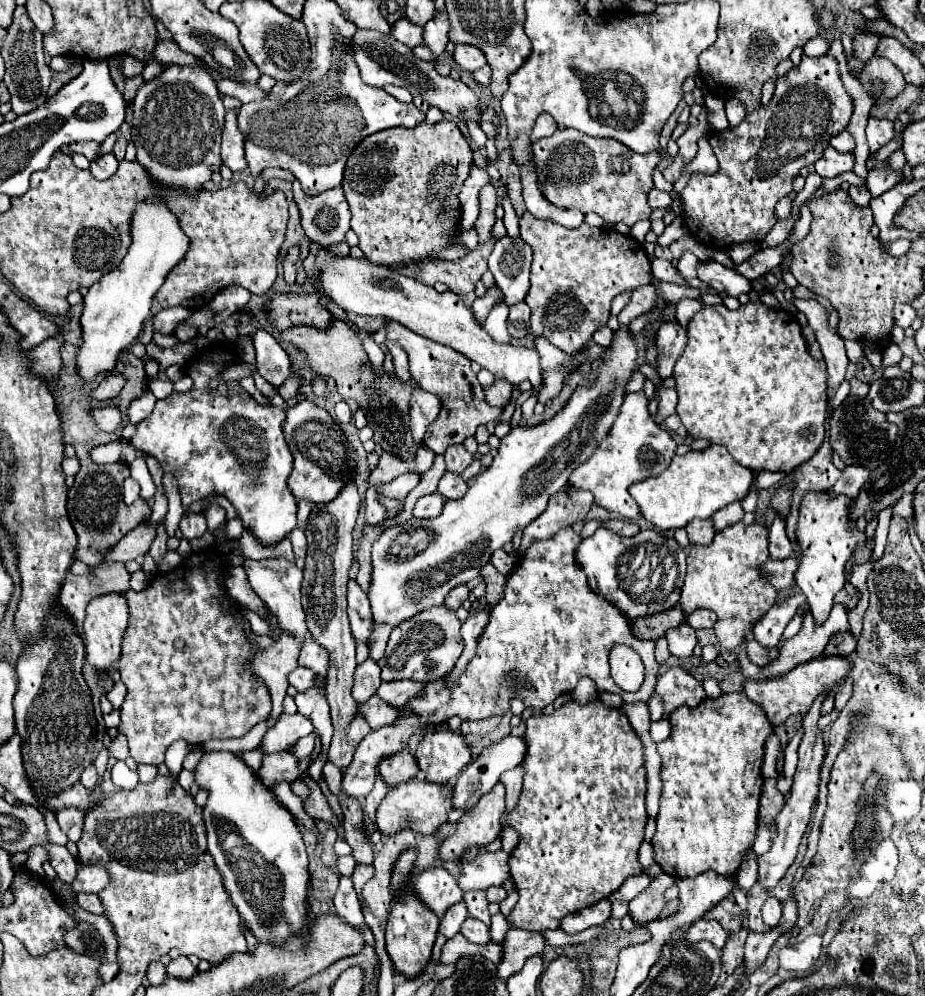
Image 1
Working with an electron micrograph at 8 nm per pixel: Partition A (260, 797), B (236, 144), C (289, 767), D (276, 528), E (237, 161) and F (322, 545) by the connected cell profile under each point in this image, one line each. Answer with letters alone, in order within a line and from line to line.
A
B E
C
D
F

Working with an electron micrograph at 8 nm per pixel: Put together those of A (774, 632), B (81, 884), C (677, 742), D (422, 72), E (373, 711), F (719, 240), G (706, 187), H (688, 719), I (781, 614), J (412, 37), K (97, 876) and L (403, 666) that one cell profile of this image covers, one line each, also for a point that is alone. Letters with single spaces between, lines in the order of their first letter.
A I
B K
C H
D
E
F G
J
L

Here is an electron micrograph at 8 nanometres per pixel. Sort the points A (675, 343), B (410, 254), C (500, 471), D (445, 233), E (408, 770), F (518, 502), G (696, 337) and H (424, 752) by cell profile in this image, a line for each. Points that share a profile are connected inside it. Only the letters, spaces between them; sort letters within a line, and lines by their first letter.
A
B D
C F
E
G
H

